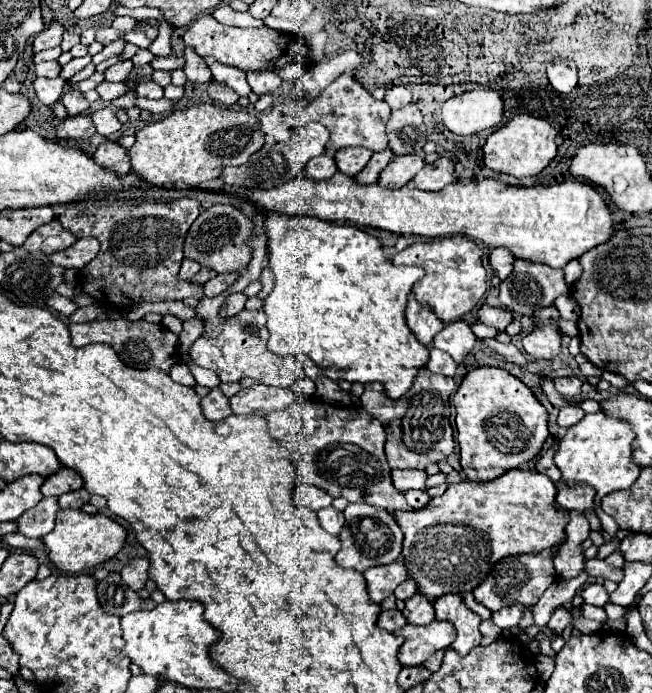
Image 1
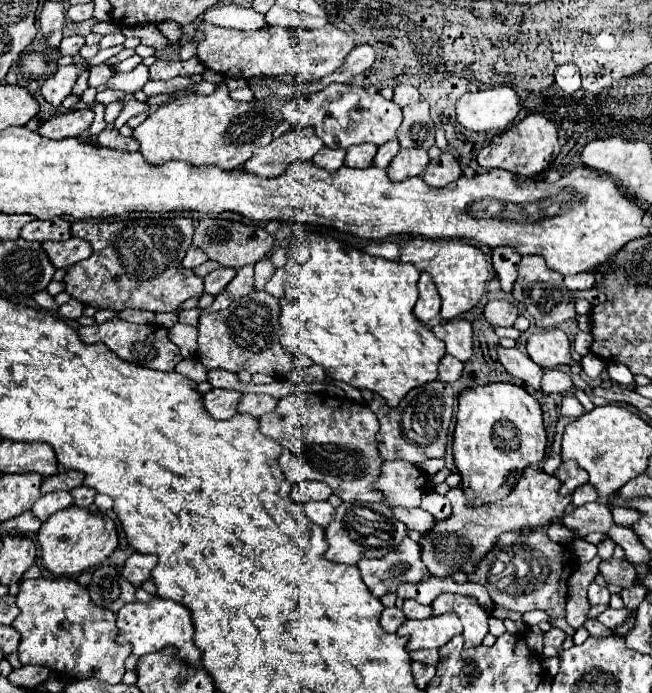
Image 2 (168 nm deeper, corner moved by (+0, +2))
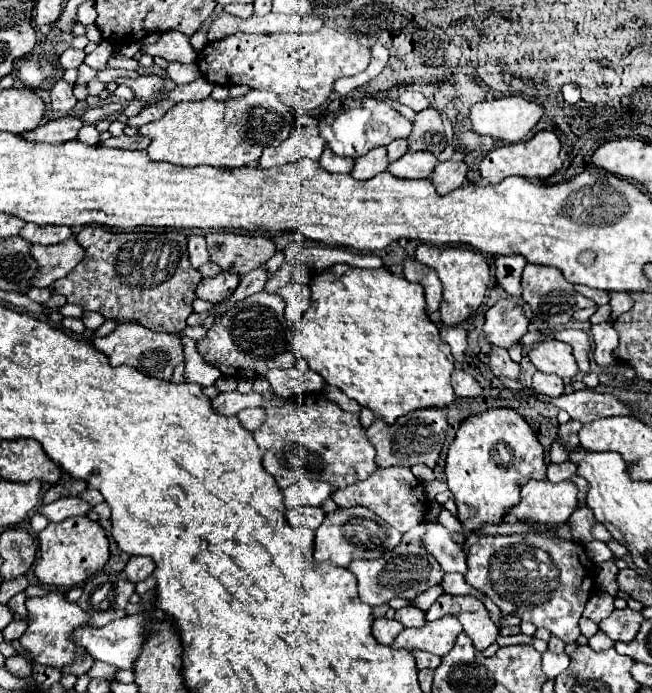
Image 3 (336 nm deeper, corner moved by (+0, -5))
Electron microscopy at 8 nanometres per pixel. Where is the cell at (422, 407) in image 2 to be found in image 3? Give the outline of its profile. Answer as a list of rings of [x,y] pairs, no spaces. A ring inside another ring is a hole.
[[[426,408],[426,410],[416,410],[412,414],[406,414],[396,420],[392,430],[380,420],[376,420],[368,430],[366,436],[370,444],[376,448],[376,464],[378,466],[414,466],[414,464],[426,464],[430,468],[436,466],[436,460],[440,456],[440,448],[444,442],[444,432],[448,428],[446,422],[446,410],[444,408]]]

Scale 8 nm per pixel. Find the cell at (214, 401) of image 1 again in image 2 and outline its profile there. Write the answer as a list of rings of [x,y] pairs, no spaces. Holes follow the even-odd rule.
[[[210,389],[204,395],[204,407],[214,419],[228,419],[238,413],[236,403],[240,401],[240,397],[242,393],[232,389]]]

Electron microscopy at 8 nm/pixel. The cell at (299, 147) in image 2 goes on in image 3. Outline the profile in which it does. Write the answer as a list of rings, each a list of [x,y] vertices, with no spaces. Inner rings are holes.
[[[296,126],[288,140],[284,140],[280,146],[268,146],[262,152],[260,168],[290,164],[300,158],[318,160],[324,152],[324,146],[324,138],[320,136],[316,126]]]

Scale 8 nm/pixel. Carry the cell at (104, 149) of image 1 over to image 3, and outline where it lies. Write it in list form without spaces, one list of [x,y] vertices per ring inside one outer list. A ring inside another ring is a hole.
[[[118,136],[118,138],[108,138],[102,142],[102,146],[108,146],[108,148],[124,148],[124,150],[146,150],[150,144],[150,138],[144,138],[144,136]]]

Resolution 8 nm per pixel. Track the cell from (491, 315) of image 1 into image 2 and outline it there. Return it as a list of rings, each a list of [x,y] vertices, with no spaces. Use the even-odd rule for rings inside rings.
[[[488,301],[484,307],[484,317],[492,327],[512,327],[518,317],[518,309],[510,301]]]

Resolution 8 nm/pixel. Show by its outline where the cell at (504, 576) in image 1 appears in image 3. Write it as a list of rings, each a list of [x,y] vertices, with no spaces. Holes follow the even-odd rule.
[[[556,526],[510,536],[478,536],[476,542],[468,546],[468,568],[470,570],[464,576],[466,582],[484,592],[504,614],[516,614],[538,628],[546,628],[552,632],[552,636],[562,638],[566,644],[576,642],[580,636],[578,620],[596,586],[596,564],[586,556],[582,544],[560,538],[556,534]]]

